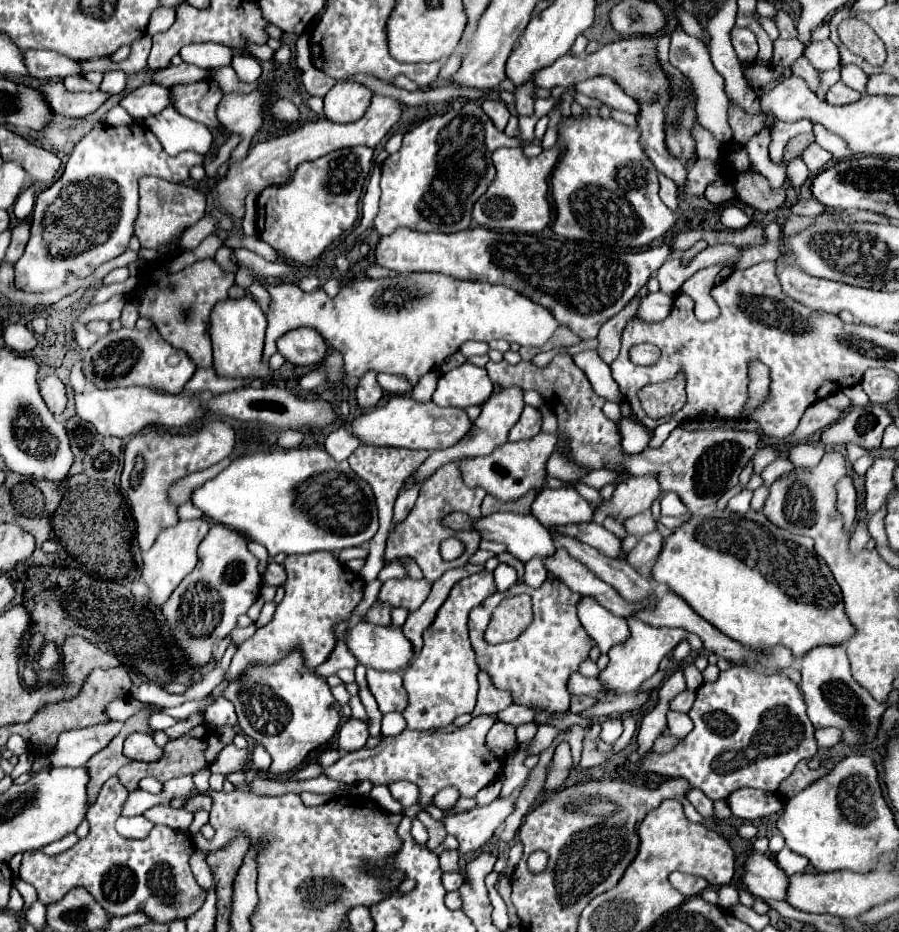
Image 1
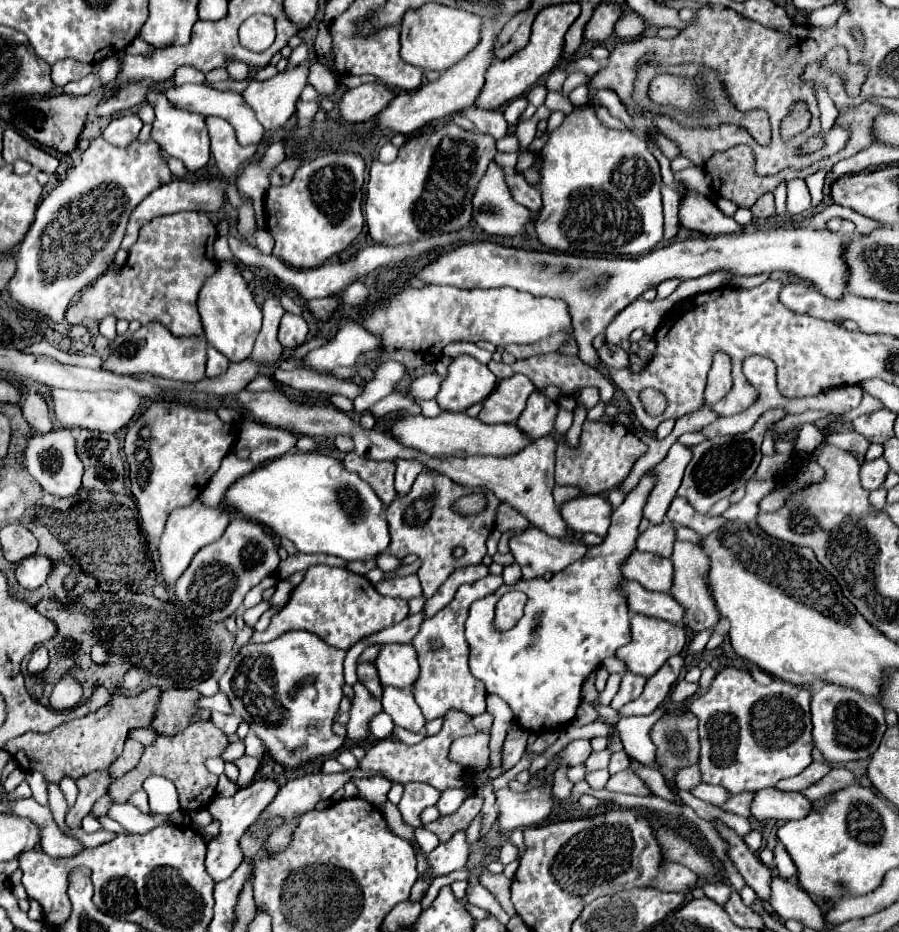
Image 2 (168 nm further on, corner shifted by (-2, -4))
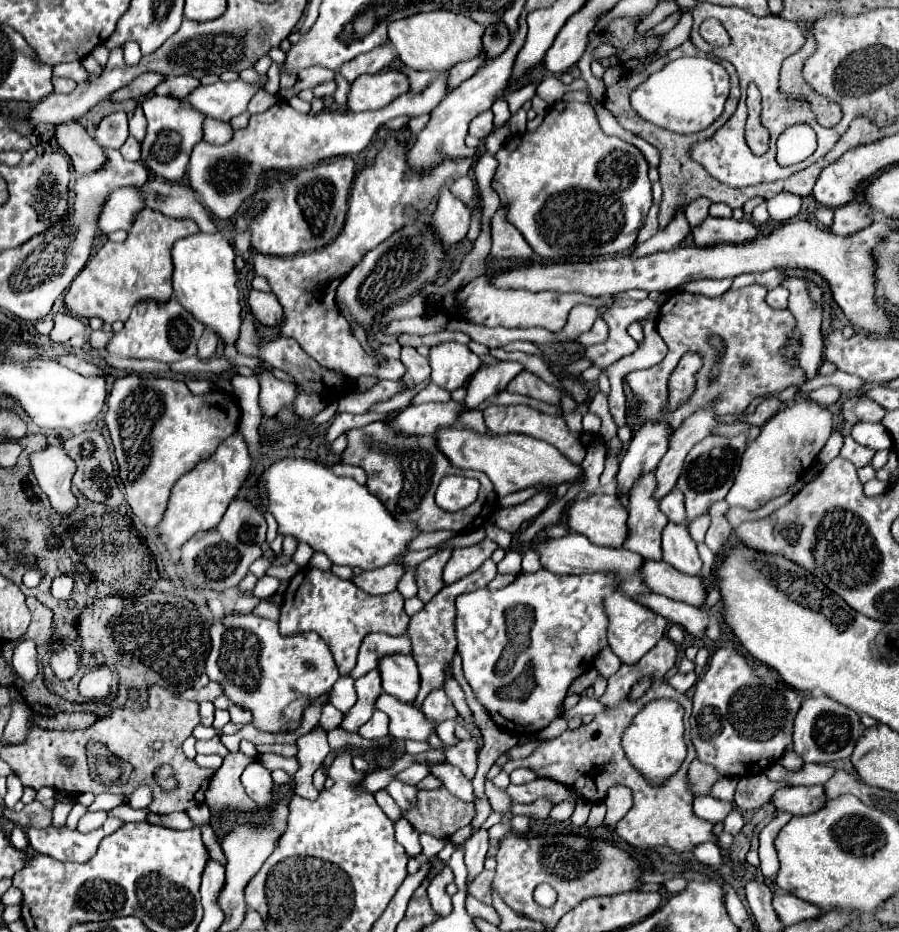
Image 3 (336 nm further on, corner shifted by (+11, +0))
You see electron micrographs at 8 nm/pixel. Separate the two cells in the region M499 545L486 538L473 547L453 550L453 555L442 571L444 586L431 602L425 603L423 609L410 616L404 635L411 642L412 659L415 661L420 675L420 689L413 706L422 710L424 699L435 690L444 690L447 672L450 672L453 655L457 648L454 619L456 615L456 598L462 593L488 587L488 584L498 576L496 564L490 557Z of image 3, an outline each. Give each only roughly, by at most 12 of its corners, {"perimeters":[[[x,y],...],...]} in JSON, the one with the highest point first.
{"perimeters":[[[486,538],[473,547],[454,549],[442,571],[452,585],[478,571],[498,548]],[[487,559],[410,616],[420,675],[413,706],[444,690],[457,648],[456,598],[498,576]]]}

